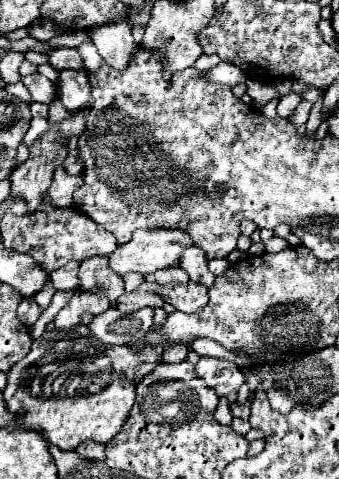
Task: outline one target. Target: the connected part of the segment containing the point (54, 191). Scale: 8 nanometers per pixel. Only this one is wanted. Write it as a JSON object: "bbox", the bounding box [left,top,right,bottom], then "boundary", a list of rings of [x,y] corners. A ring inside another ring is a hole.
{"bbox":[47,166,83,208],"boundary":[[[59,166],[59,170],[55,170],[55,176],[53,176],[53,184],[49,186],[47,194],[49,198],[53,200],[53,204],[65,208],[65,206],[71,206],[73,202],[73,192],[83,184],[83,176],[71,176],[65,172],[63,166]]]}

